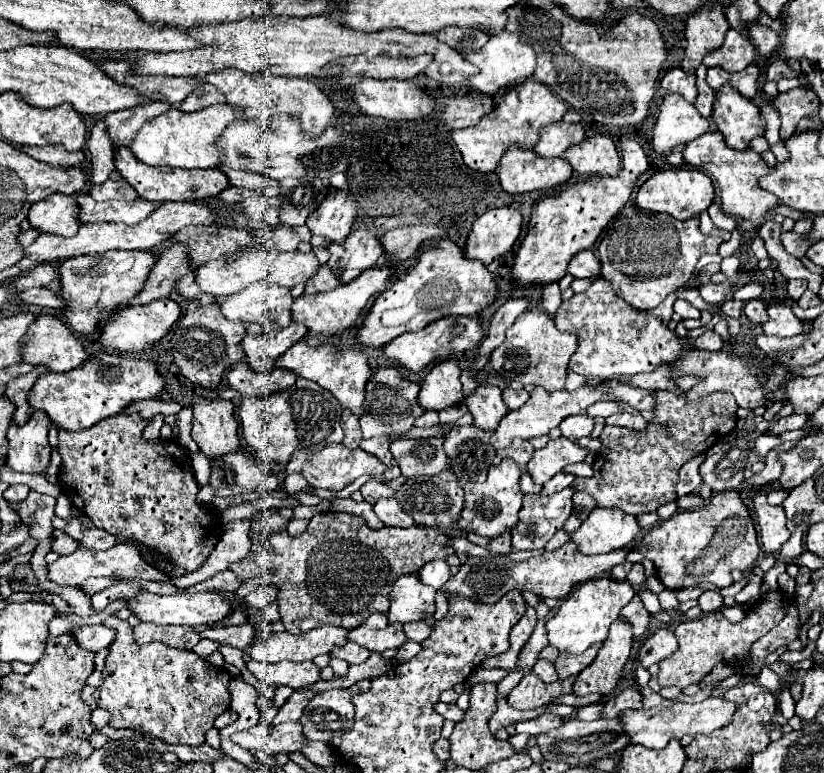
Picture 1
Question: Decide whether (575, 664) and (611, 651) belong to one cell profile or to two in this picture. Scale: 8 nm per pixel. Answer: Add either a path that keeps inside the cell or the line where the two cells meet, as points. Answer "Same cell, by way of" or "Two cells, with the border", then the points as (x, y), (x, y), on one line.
Two cells, with the border (576, 676), (595, 660), (597, 653), (601, 650), (602, 643)

